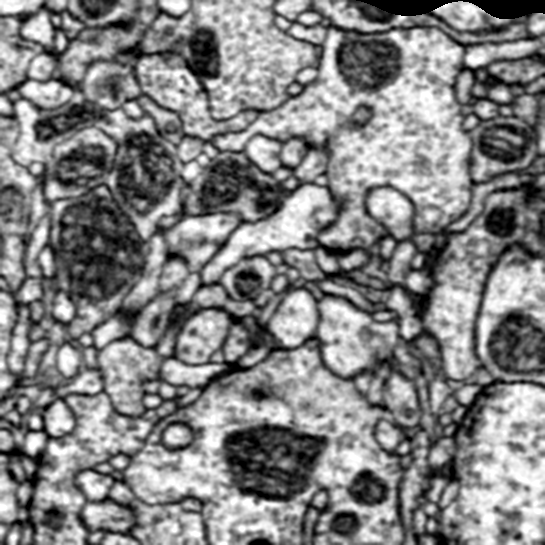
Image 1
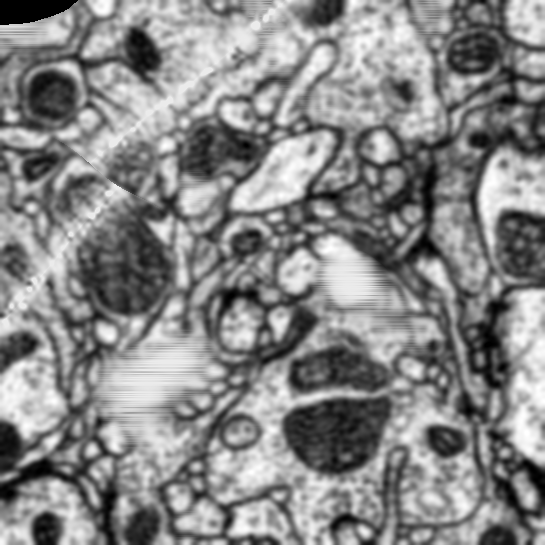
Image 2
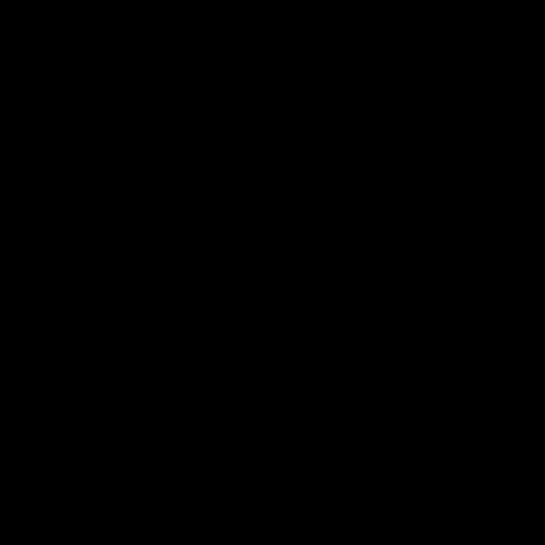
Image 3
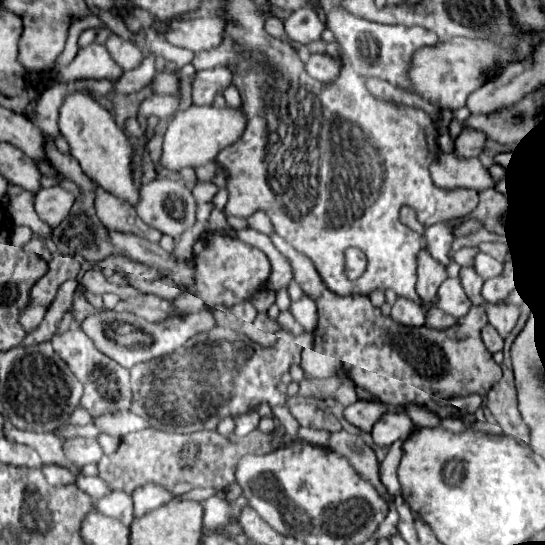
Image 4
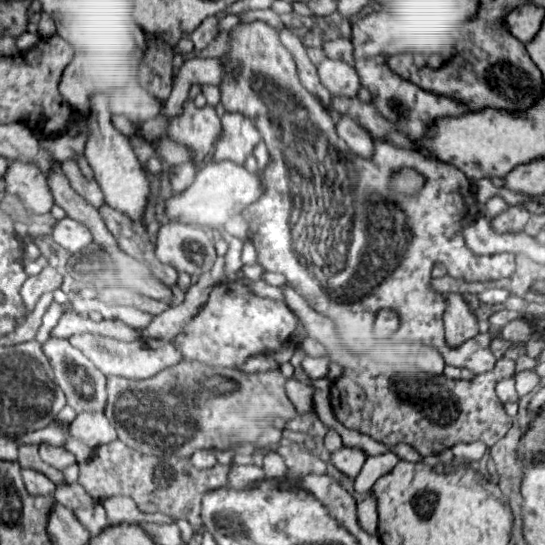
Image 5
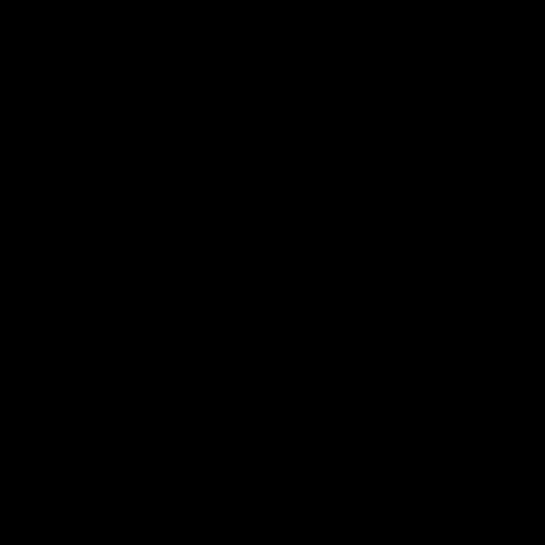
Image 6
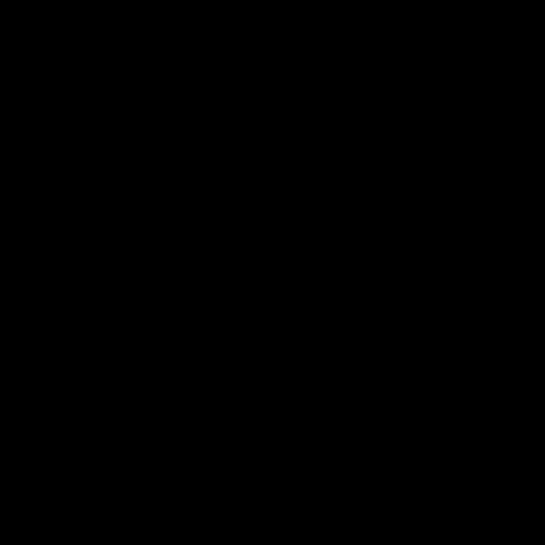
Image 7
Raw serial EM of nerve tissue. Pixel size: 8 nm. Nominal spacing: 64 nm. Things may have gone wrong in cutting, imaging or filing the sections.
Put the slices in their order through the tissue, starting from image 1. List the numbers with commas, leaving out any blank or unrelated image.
1, 2, 4, 5

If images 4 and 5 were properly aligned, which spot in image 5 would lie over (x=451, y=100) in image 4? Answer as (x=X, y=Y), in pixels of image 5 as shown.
(x=494, y=170)

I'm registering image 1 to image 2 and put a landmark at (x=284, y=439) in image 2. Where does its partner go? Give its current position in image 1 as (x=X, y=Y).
(x=219, y=453)

